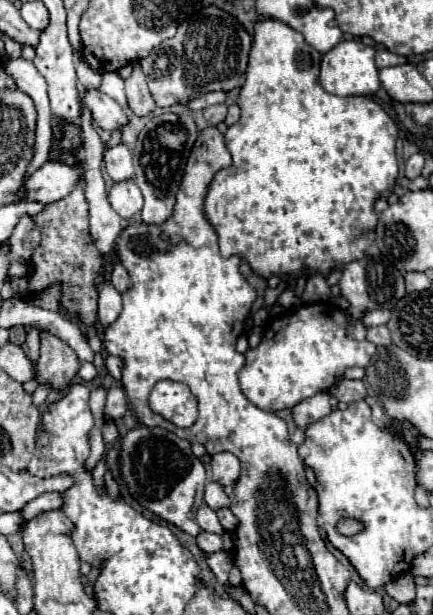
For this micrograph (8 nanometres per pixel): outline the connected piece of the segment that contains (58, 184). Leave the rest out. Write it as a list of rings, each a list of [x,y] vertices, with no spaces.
[[[46,161],[28,181],[26,181],[26,201],[54,203],[66,197],[82,179],[84,179],[84,163],[60,163]]]

